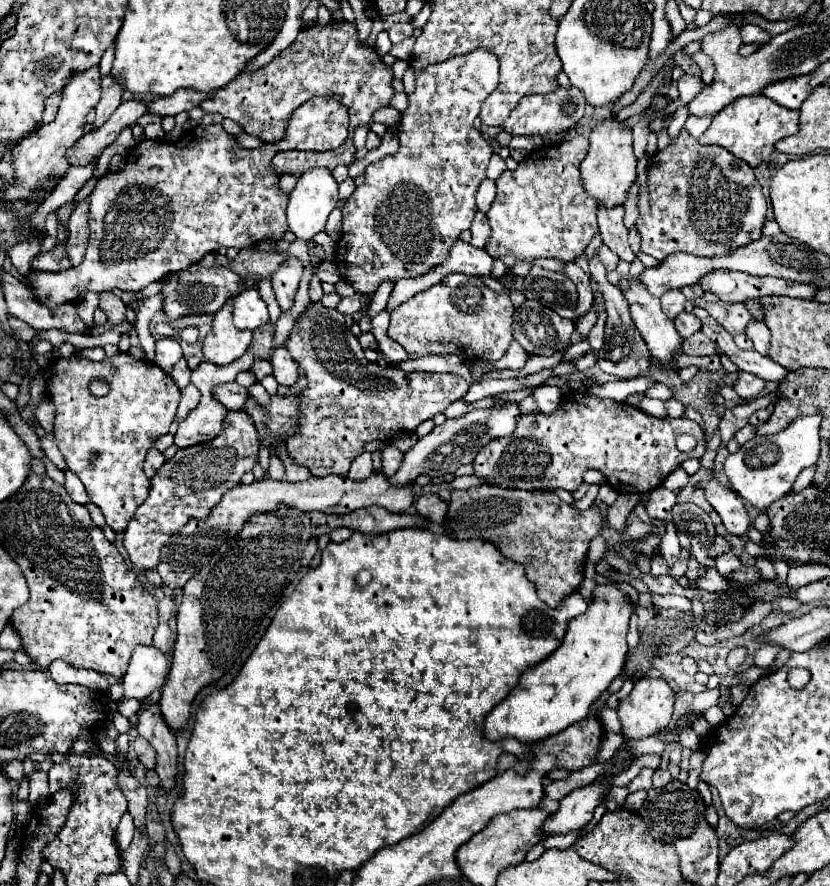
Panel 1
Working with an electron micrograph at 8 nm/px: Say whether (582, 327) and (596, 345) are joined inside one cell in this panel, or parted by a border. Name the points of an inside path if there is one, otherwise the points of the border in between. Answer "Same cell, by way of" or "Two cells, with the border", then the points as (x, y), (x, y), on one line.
Two cells, with the border (588, 336), (590, 331), (592, 331), (592, 328), (594, 327), (599, 314)

